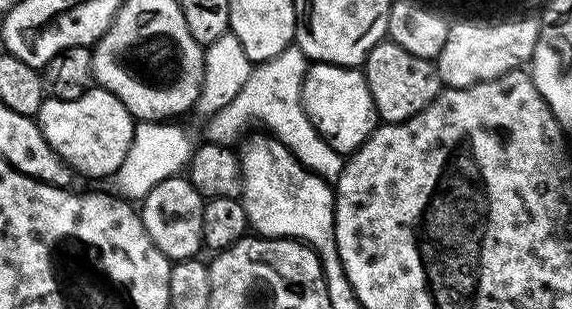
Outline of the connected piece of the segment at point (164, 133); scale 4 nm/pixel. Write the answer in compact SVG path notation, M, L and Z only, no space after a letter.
M138 122L129 155L125 155L124 162L115 174L120 189L118 192L128 200L141 201L157 183L182 172L188 166L192 152L191 137L179 123Z

